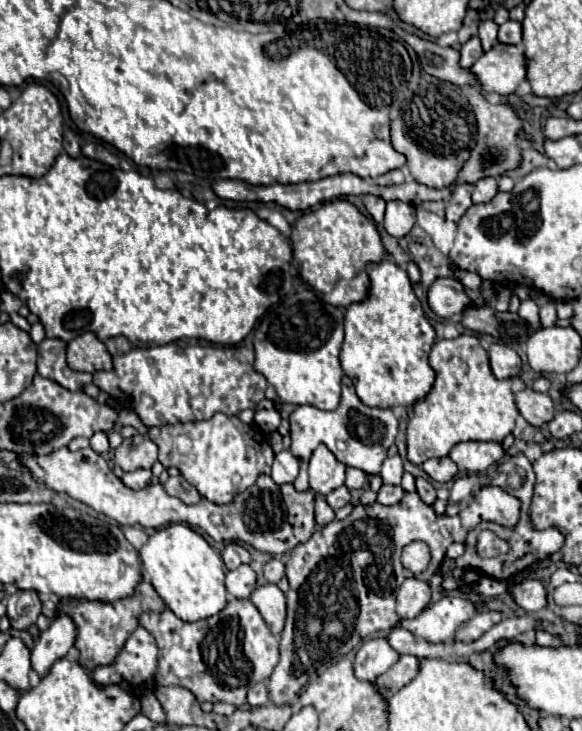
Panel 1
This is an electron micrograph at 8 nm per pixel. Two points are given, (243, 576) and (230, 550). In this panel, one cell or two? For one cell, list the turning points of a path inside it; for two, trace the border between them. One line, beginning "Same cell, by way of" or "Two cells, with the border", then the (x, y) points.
Two cells, with the border (227, 570), (235, 570), (235, 568), (238, 568), (241, 564), (253, 564)

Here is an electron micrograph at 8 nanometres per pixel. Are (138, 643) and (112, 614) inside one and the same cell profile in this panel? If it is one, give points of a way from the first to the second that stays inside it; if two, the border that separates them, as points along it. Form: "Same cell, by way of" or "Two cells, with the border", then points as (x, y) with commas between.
Two cells, with the border (91, 673), (93, 670), (100, 669), (101, 666), (113, 665), (117, 661), (121, 650), (125, 647), (127, 640), (131, 637), (131, 634), (140, 625)

